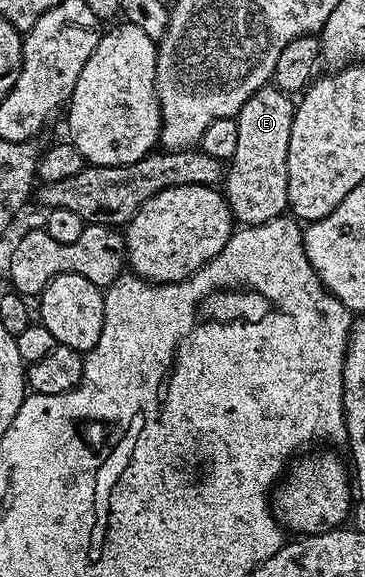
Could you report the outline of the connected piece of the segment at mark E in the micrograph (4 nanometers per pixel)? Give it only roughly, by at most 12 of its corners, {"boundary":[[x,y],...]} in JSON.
{"boundary":[[257,89],[221,190],[236,224],[288,210],[296,100]]}

